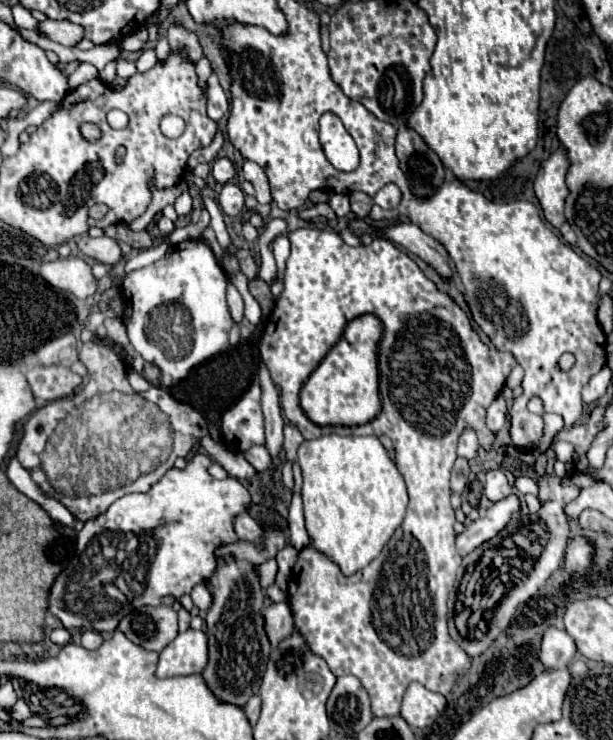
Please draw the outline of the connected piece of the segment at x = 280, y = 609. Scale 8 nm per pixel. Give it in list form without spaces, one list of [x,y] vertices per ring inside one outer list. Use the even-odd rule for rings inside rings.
[[[278,602],[278,604],[266,606],[262,610],[262,616],[264,616],[266,634],[268,634],[272,646],[276,646],[282,638],[286,638],[292,632],[294,620],[292,620],[292,610],[290,610],[288,602]]]

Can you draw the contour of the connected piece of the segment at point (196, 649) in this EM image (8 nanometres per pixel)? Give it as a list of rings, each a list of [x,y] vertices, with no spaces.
[[[188,628],[186,632],[178,634],[162,652],[156,676],[170,678],[170,676],[190,676],[200,674],[208,662],[208,646],[206,634],[202,630]]]

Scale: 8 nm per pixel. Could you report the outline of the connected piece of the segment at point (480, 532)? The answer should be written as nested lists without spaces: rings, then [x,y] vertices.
[[[508,496],[500,502],[496,502],[484,518],[478,518],[474,522],[468,522],[464,532],[456,536],[456,548],[460,552],[460,556],[470,554],[474,548],[478,548],[482,542],[494,538],[512,518],[512,514],[520,508],[520,500],[518,496]]]

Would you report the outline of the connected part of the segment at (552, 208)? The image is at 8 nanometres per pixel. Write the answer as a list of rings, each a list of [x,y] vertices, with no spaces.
[[[560,148],[548,160],[542,162],[540,172],[534,180],[534,192],[544,210],[544,218],[554,228],[560,228],[564,224],[564,200],[568,196],[568,188],[564,182],[566,168],[566,152]]]

